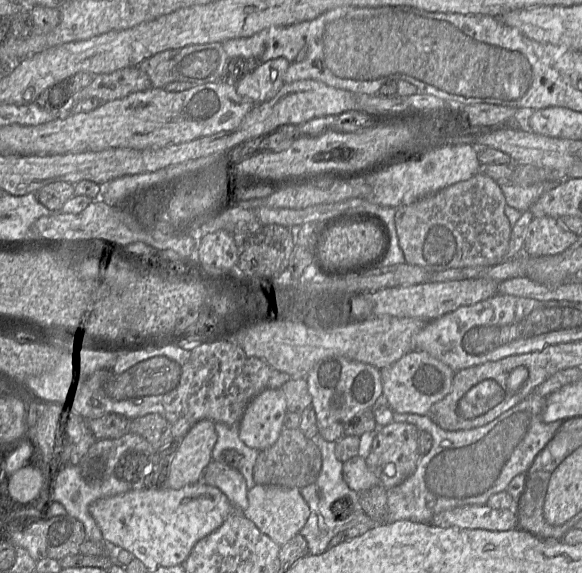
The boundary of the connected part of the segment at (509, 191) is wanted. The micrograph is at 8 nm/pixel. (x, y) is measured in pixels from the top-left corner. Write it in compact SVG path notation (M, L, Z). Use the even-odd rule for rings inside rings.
M540 182L527 187L515 186L510 183L498 183L498 185L506 201L504 214L513 228L522 216L522 212L528 211L544 193L556 184Z

